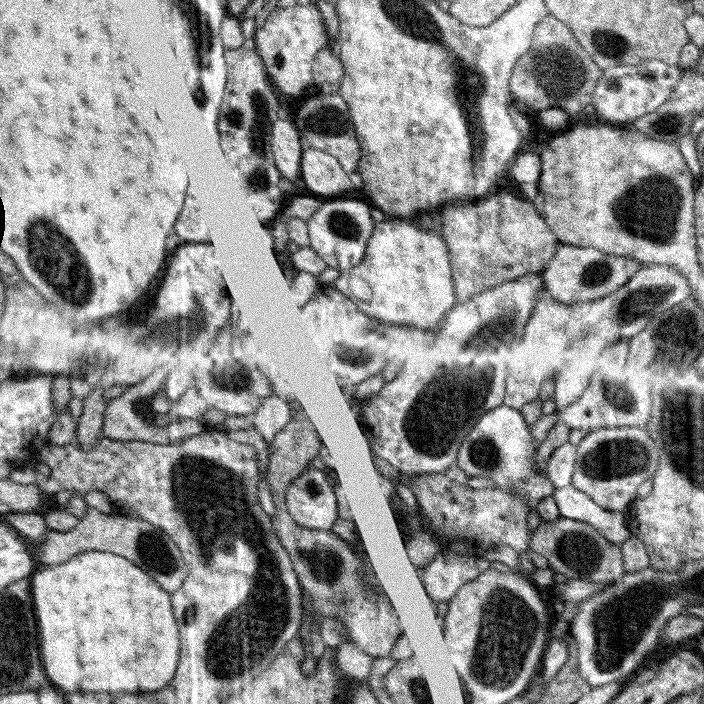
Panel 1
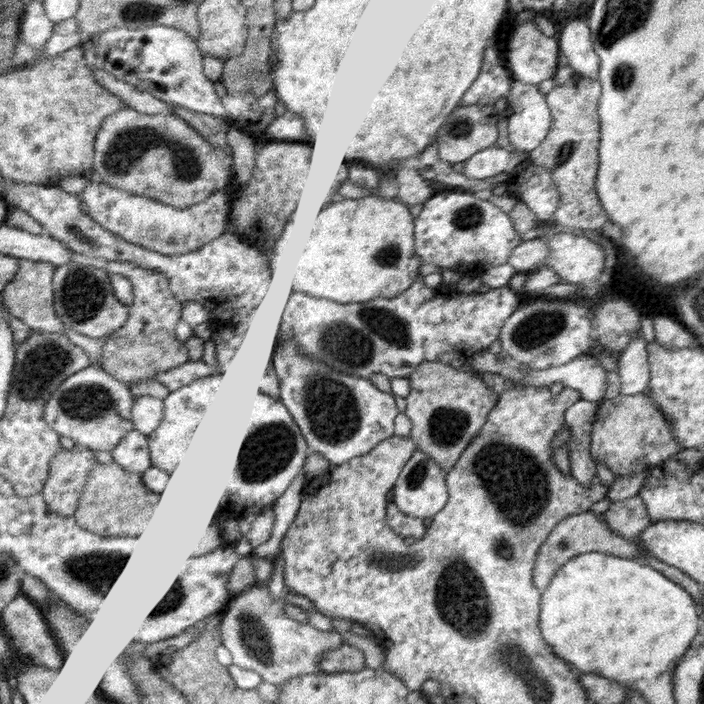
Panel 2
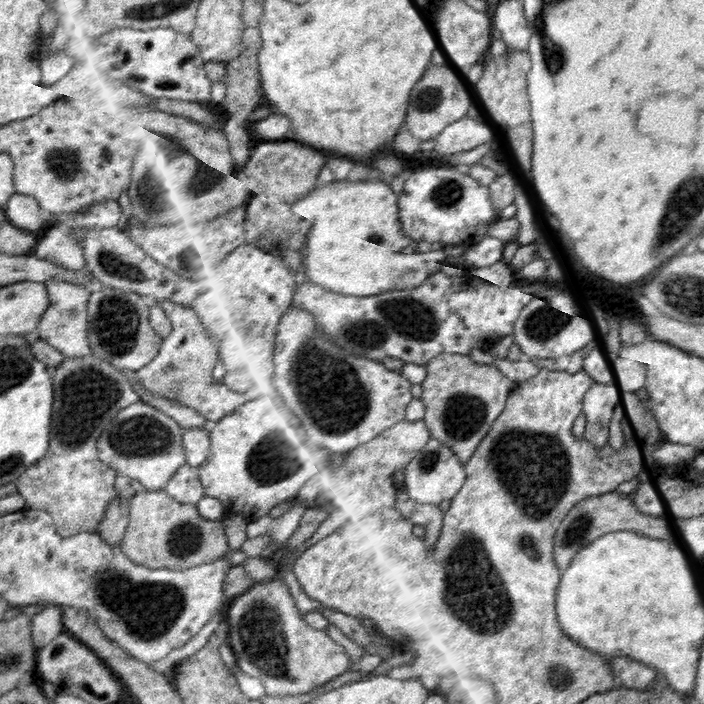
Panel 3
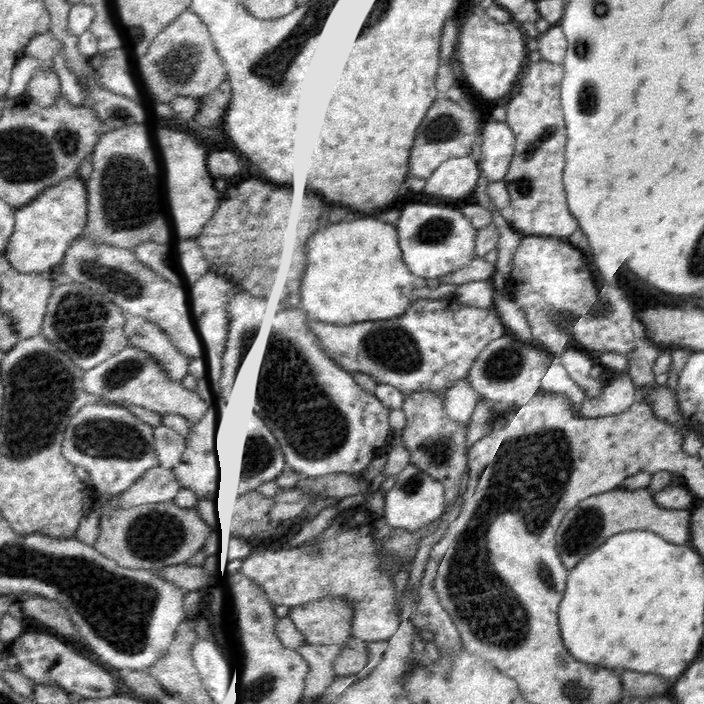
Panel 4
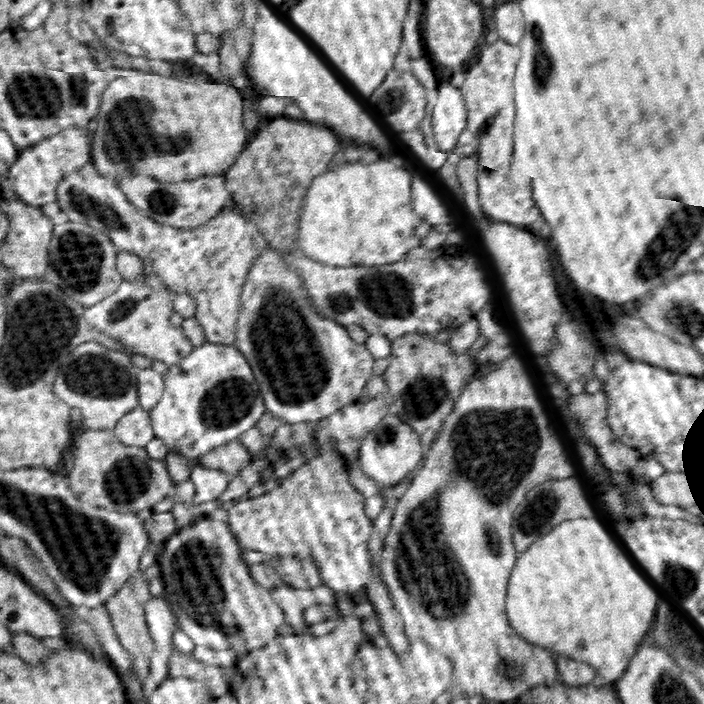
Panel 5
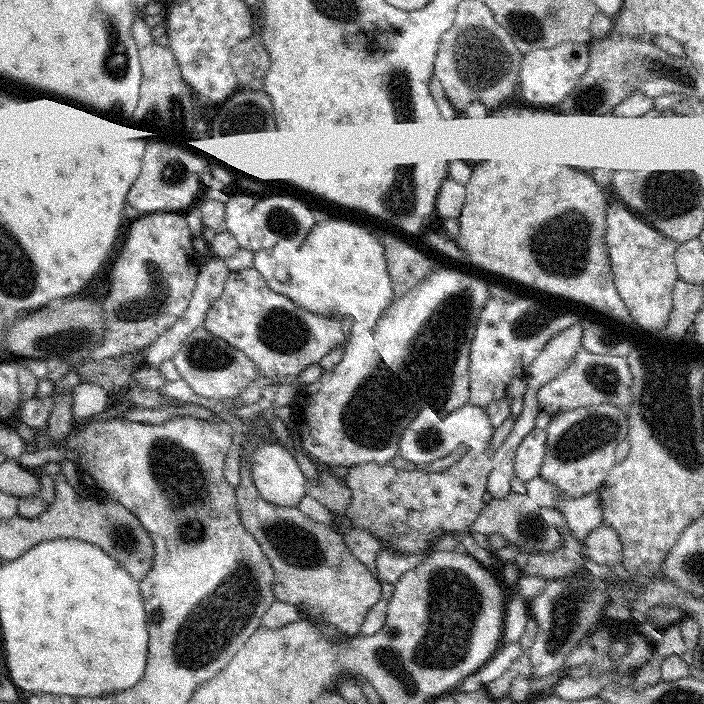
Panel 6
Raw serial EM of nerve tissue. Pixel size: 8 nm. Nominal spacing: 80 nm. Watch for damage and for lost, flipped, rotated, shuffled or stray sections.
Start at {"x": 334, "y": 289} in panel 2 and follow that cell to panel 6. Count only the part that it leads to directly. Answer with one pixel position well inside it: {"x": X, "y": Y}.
{"x": 345, "y": 278}

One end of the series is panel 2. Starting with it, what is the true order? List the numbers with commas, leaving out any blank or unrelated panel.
2, 3, 5, 4, 1, 6

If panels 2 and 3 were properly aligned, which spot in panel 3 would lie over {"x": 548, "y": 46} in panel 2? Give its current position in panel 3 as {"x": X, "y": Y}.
{"x": 478, "y": 25}

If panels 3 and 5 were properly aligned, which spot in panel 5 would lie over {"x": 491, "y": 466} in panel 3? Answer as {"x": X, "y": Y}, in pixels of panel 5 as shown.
{"x": 450, "y": 443}

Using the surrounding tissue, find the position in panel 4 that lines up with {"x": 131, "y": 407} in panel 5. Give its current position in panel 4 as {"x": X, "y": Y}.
{"x": 144, "y": 463}

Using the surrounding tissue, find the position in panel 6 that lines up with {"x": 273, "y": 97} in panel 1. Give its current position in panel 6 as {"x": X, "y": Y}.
{"x": 190, "y": 100}

